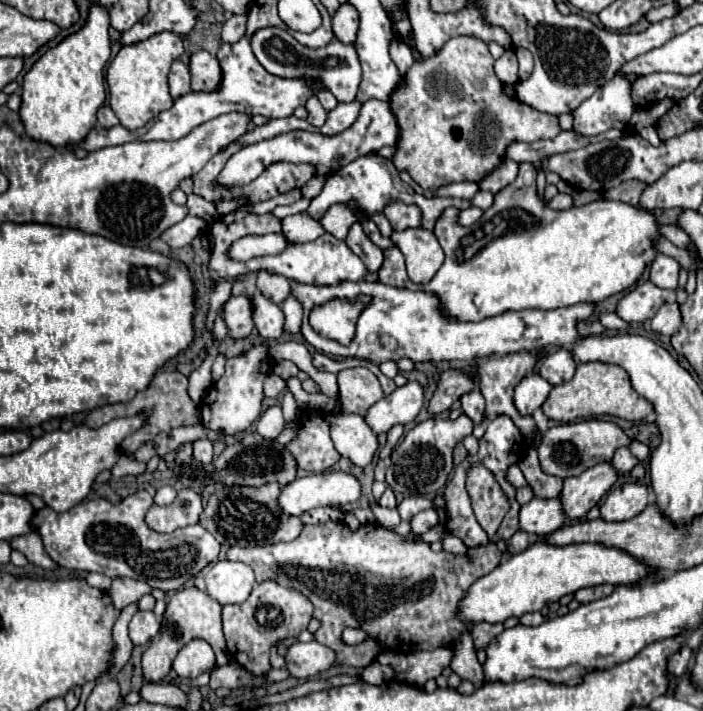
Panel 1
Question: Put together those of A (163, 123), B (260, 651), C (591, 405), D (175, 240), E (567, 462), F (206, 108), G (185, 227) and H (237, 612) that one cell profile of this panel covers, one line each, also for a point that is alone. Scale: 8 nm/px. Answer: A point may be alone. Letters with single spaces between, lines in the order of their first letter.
A F
B H
C
D G
E

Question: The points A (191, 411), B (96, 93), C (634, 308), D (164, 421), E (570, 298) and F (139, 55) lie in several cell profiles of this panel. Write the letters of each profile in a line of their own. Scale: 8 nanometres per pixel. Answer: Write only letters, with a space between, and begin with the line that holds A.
A D
B
C
E
F

